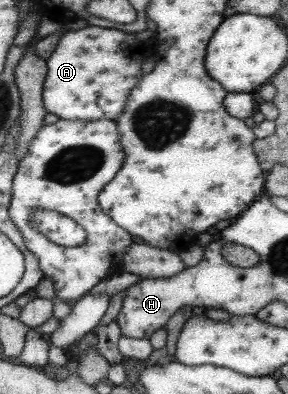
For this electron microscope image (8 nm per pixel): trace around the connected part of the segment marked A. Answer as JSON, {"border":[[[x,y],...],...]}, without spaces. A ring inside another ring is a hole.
{"border":[[[93,25],[74,31],[67,30],[46,60],[46,75],[42,84],[42,105],[45,112],[55,114],[61,120],[91,121],[106,118],[115,121],[125,106],[129,92],[143,75],[140,48],[135,33]]]}

